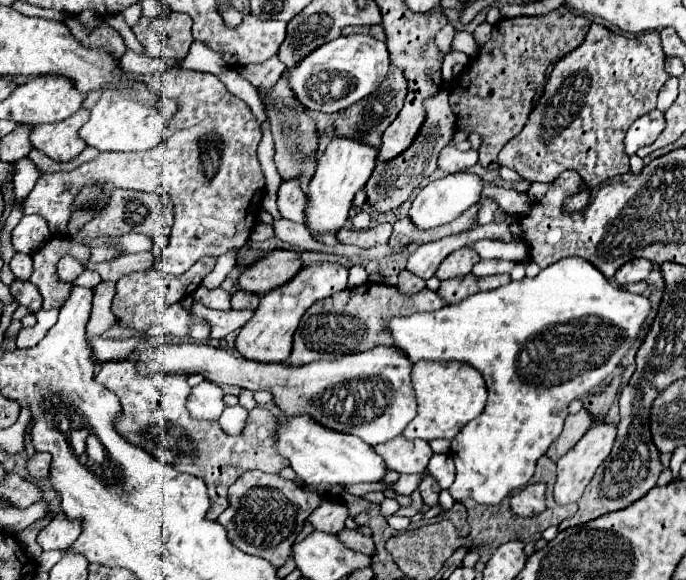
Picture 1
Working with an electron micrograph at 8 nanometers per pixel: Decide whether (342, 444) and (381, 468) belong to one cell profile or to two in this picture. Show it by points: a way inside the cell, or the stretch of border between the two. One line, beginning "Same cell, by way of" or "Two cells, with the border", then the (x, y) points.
Same cell, by way of (362, 461)

